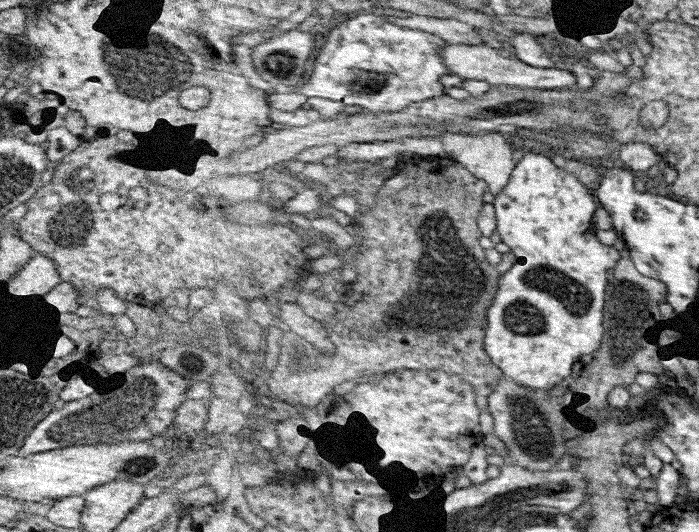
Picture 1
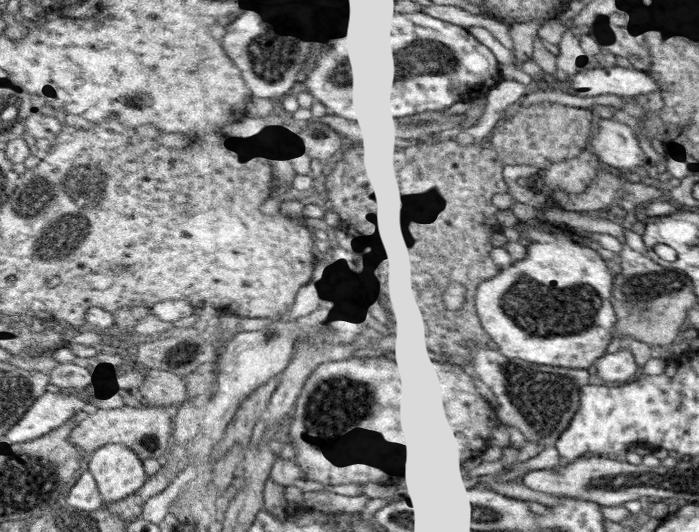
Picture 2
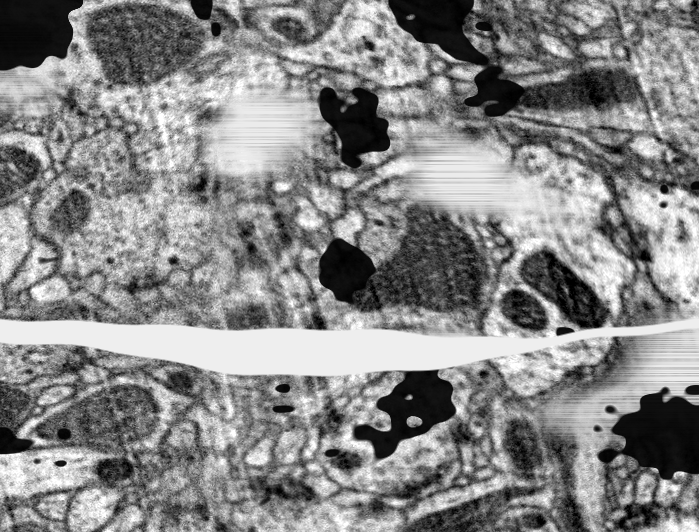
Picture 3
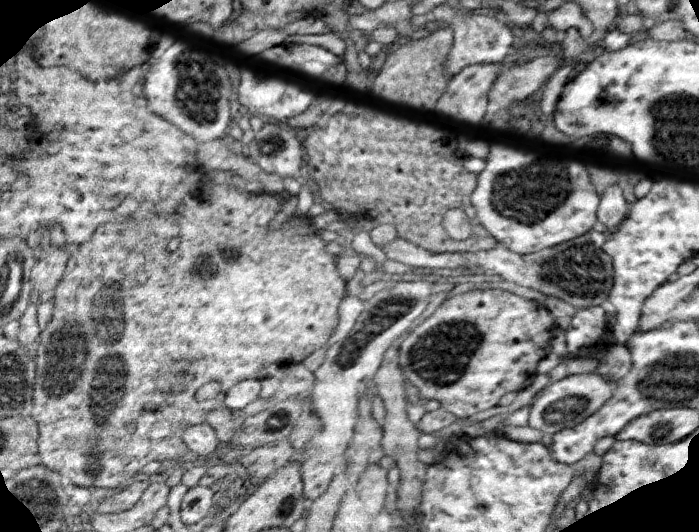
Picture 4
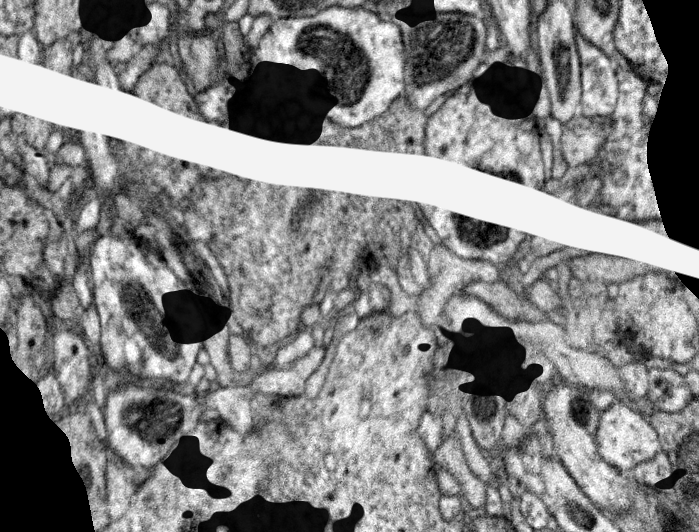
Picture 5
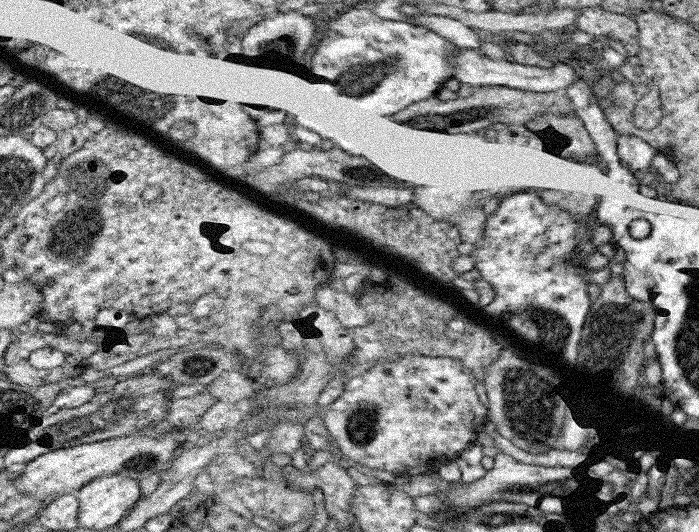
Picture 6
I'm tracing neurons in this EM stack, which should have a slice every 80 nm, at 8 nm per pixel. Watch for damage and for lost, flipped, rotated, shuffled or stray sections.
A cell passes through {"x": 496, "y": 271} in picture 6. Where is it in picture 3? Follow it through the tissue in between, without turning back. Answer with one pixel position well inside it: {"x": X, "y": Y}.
{"x": 578, "y": 311}

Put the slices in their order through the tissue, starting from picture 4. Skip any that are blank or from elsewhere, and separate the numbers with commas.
4, 2, 5, 6, 1, 3

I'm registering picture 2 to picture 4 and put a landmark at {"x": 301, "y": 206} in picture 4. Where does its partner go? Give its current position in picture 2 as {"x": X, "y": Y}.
{"x": 311, "y": 198}

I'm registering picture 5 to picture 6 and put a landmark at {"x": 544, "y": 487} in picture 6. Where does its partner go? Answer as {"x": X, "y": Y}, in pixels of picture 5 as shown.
{"x": 512, "y": 5}

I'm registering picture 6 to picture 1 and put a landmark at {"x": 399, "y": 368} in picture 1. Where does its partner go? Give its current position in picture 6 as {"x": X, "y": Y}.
{"x": 409, "y": 354}

